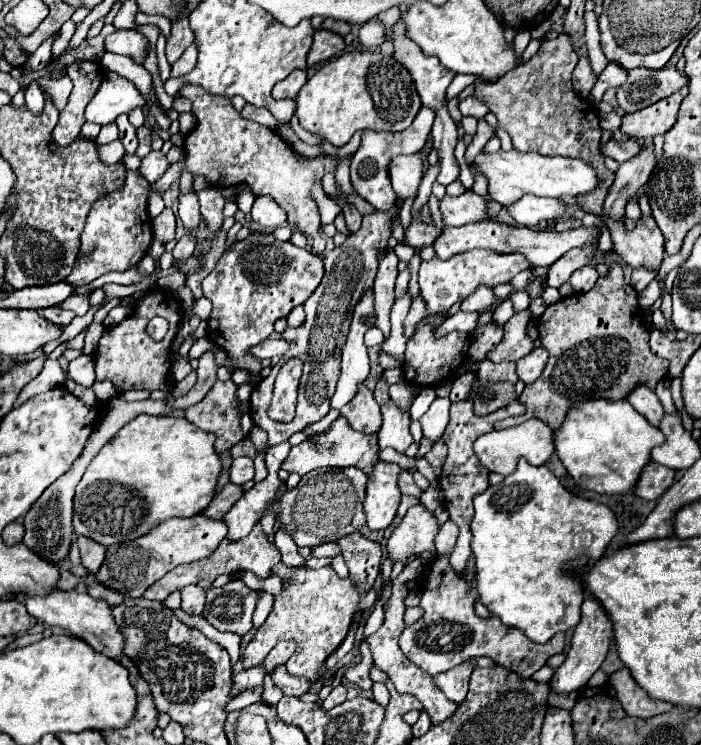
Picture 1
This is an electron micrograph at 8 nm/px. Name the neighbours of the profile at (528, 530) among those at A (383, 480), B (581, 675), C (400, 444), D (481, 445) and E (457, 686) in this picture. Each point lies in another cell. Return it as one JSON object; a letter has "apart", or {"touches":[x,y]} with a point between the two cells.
{"A":"apart","B":{"touches":[580,612]},"C":"apart","D":{"touches":[527,462]},"E":"apart"}

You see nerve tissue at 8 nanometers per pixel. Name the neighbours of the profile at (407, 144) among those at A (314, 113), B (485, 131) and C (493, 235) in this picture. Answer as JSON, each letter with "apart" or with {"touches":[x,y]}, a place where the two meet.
{"A":{"touches":[395,131]},"B":"apart","C":"apart"}

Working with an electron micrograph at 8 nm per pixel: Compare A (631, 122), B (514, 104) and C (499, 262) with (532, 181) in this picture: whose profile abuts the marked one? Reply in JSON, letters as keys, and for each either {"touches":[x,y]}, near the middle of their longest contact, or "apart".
{"A":"apart","B":{"touches":[565,157]},"C":"apart"}

